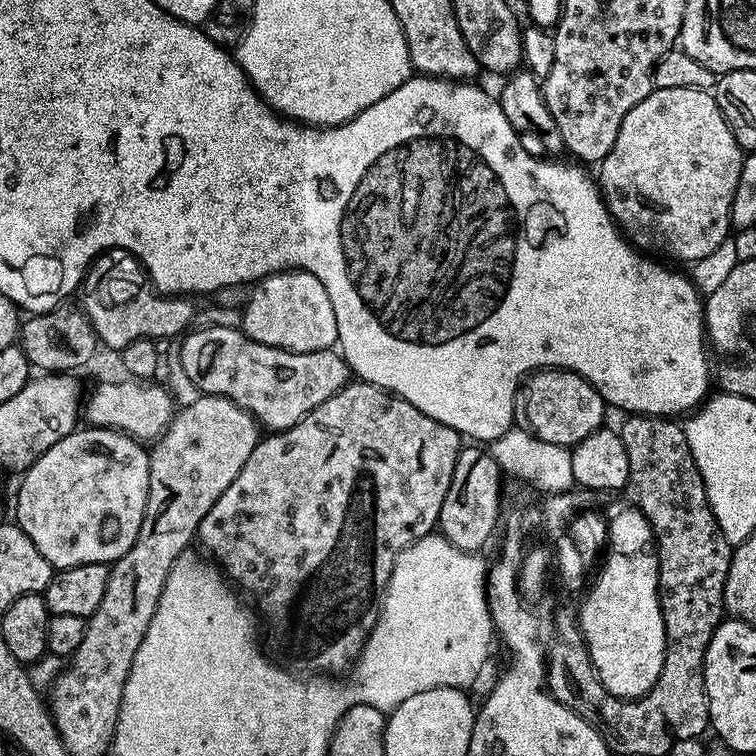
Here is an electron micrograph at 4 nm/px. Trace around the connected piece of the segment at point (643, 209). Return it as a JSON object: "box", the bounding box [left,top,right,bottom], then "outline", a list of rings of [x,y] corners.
{"box":[598,88,745,262],"outline":[[[653,88],[651,94],[642,98],[642,102],[638,102],[638,106],[634,106],[634,110],[630,110],[630,114],[626,114],[626,118],[622,118],[622,126],[618,130],[618,138],[614,138],[614,146],[610,146],[610,154],[606,154],[606,158],[601,160],[598,165],[598,171],[600,171],[598,187],[604,198],[604,204],[608,208],[608,213],[612,215],[616,227],[620,229],[629,244],[648,254],[661,252],[662,255],[673,256],[676,260],[695,262],[713,253],[720,243],[729,239],[732,228],[734,190],[738,190],[738,174],[742,174],[742,162],[745,155],[745,149],[738,146],[738,142],[718,106],[715,95],[711,91],[703,88],[679,88],[678,90]]]}

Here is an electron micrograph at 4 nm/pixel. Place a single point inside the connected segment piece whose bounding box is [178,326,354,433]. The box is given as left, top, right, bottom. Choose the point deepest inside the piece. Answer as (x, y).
(278, 387)

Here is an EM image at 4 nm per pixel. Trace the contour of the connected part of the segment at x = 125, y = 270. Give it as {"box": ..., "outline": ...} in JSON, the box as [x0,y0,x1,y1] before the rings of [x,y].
{"box":[78,248,198,350],"outline":[[[109,248],[107,252],[92,261],[88,271],[84,273],[82,287],[78,292],[79,296],[78,307],[90,322],[97,341],[103,347],[105,344],[108,348],[116,348],[115,350],[122,350],[130,346],[130,342],[139,340],[156,340],[167,336],[183,337],[193,327],[198,313],[197,306],[192,305],[195,303],[189,297],[166,296],[163,292],[157,292],[143,264],[125,248]]]}

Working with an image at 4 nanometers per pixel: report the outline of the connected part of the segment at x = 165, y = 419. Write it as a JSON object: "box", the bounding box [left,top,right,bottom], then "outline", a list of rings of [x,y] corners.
{"box":[82,378,174,442],"outline":[[[135,378],[108,380],[92,393],[87,393],[82,412],[87,423],[98,428],[117,428],[141,442],[152,442],[168,429],[174,415],[172,395],[163,383],[145,382]]]}

